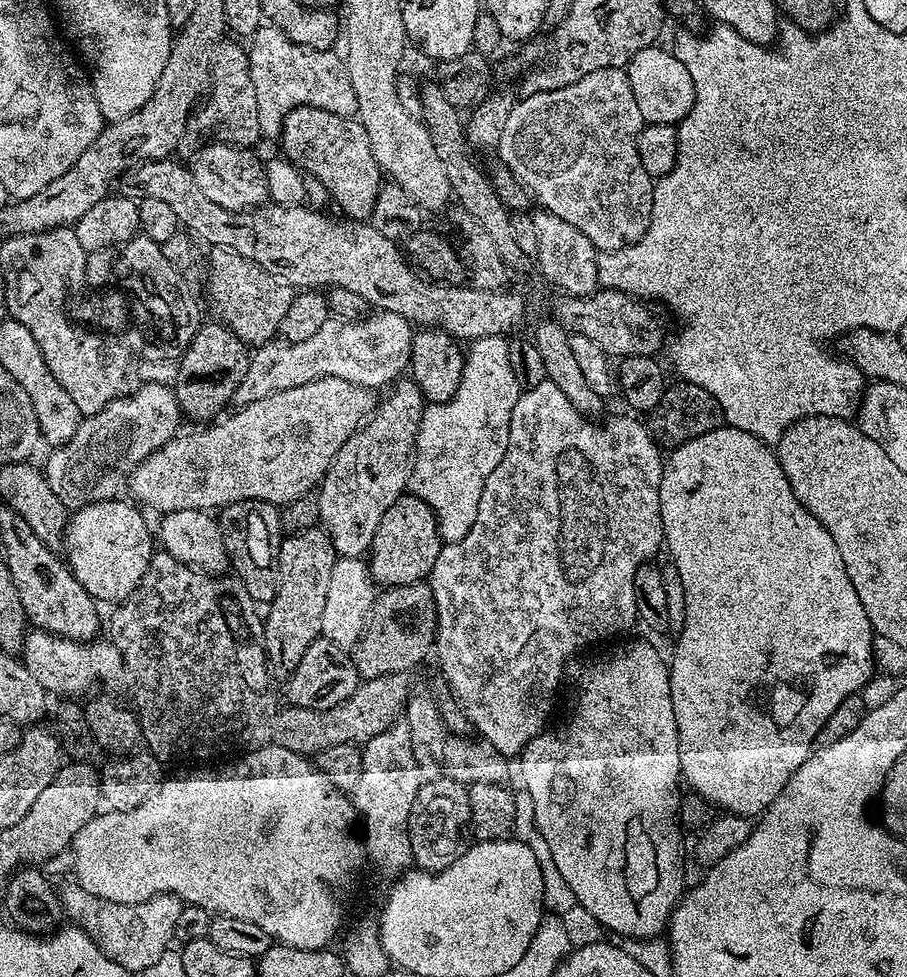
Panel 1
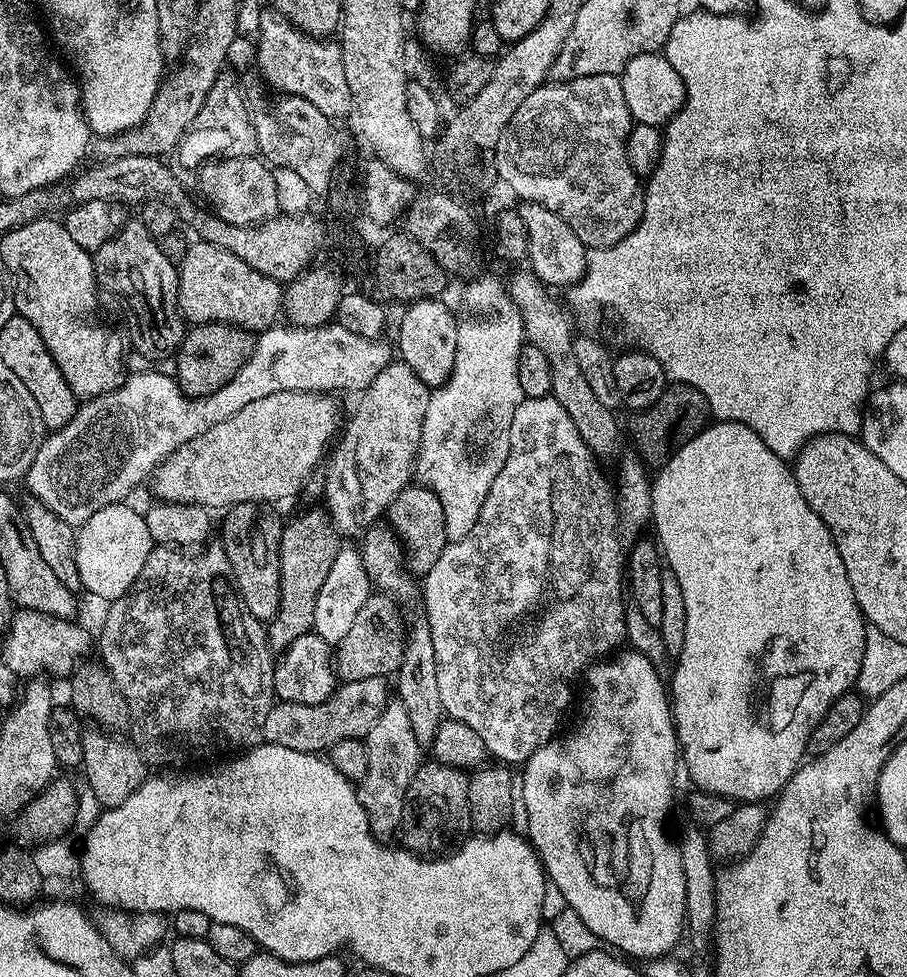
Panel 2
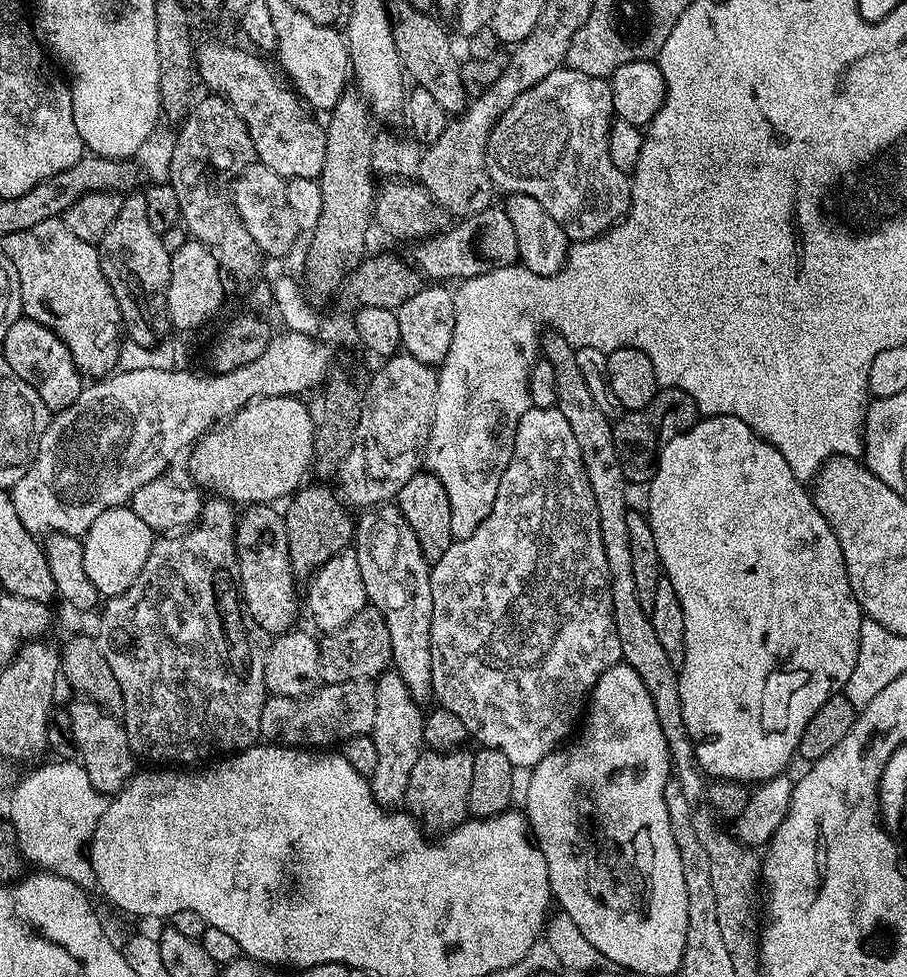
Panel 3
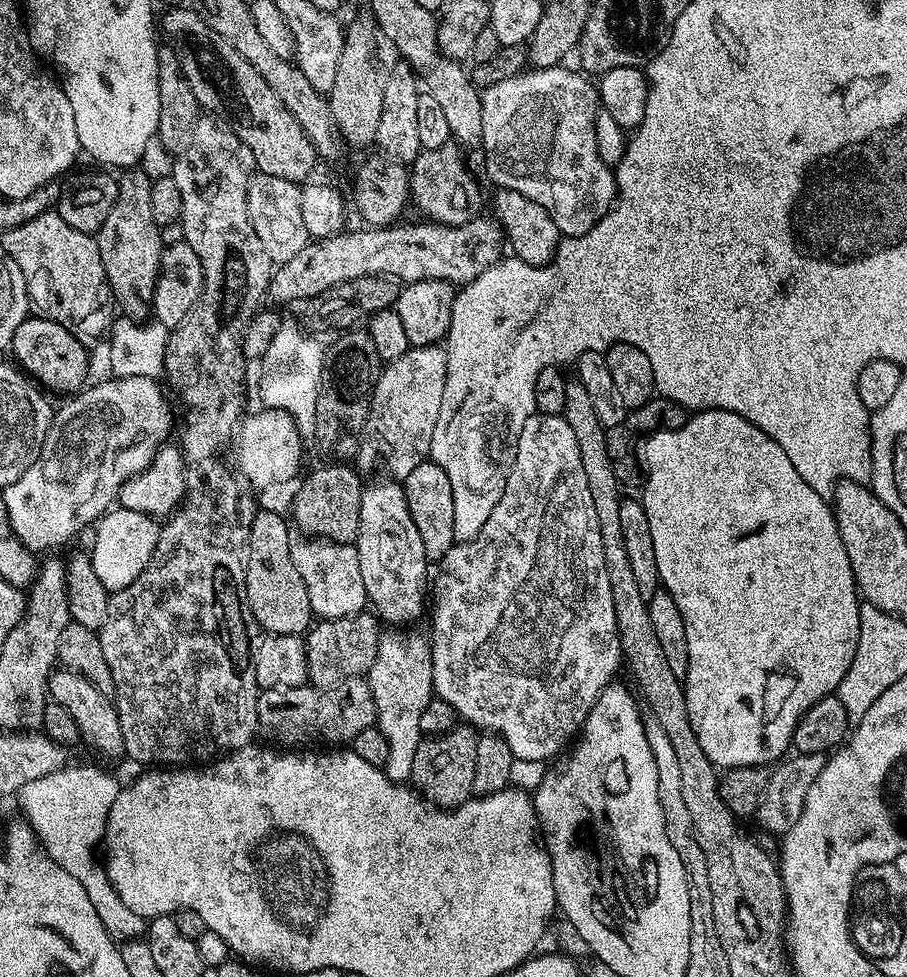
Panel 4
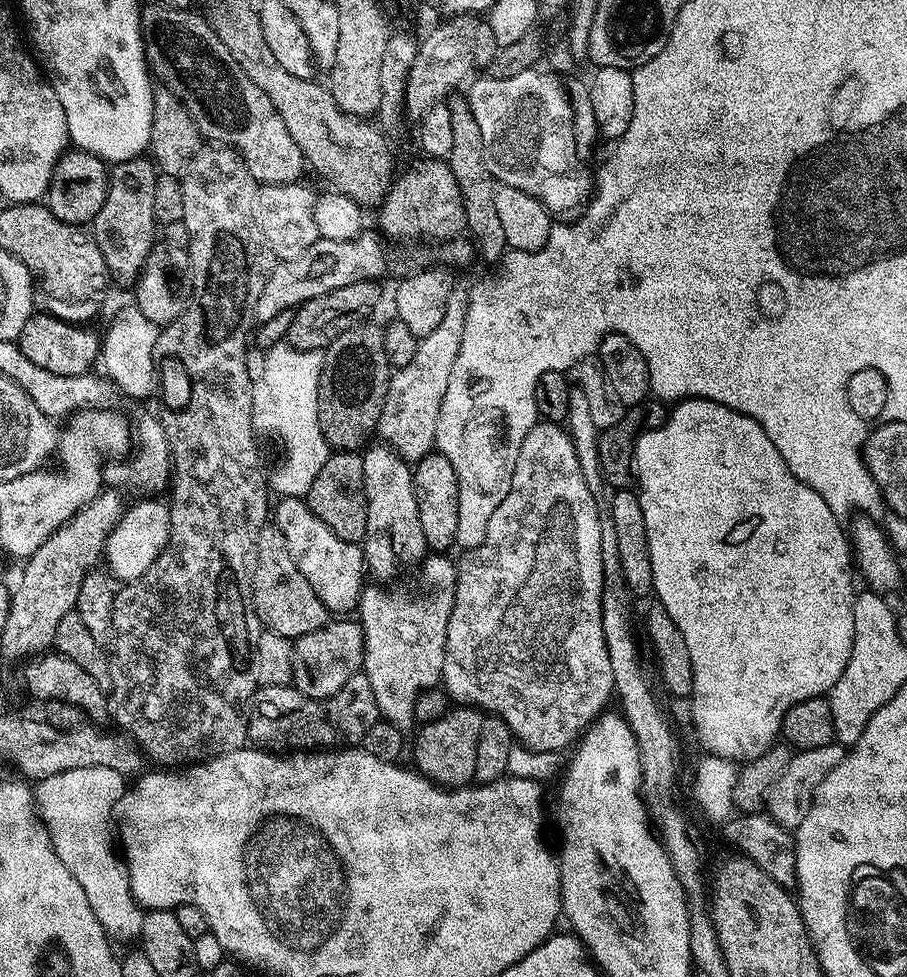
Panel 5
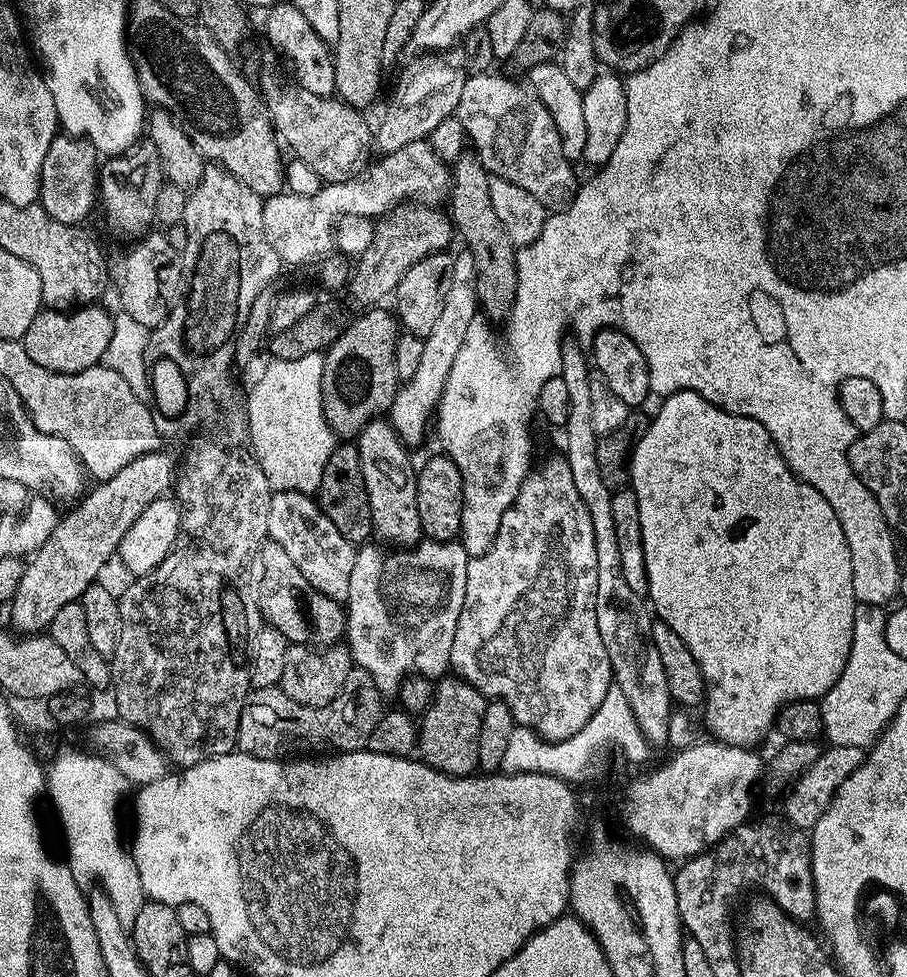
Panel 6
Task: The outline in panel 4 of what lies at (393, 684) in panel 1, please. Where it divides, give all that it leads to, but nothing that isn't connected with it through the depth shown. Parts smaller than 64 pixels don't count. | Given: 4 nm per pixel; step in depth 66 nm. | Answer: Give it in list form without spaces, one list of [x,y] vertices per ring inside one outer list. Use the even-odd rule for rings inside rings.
[[[353,678],[343,680],[334,688],[323,690],[311,686],[302,688],[266,688],[256,697],[256,713],[258,728],[272,740],[277,740],[280,746],[320,746],[325,740],[328,746],[344,746],[355,740],[362,730],[373,727],[376,723],[376,700],[370,694],[367,679]]]

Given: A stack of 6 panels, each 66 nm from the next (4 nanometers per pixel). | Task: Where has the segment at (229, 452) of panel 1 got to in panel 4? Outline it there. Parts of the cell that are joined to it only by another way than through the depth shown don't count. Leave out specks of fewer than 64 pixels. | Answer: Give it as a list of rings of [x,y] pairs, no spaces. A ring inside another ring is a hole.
[[[261,407],[259,411],[253,416],[245,415],[234,436],[237,464],[235,467],[239,475],[256,490],[272,488],[275,484],[284,484],[287,480],[297,479],[296,471],[300,468],[300,443],[302,443],[300,427],[291,414],[277,408]]]

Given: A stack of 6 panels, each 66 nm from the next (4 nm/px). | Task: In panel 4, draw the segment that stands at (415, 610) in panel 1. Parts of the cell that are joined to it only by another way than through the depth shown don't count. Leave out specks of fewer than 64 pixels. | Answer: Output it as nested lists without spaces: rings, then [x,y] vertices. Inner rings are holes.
[[[365,610],[357,616],[337,620],[320,620],[313,623],[306,633],[304,649],[311,687],[334,688],[343,680],[363,677],[370,670],[378,654],[378,642],[382,635],[382,624],[371,611]]]

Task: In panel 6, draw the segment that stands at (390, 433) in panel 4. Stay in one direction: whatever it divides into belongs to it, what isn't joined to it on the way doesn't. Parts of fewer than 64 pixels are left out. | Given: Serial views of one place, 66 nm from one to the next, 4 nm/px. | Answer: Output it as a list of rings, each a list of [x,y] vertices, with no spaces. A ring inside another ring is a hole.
[[[460,250],[455,253],[452,265],[454,274],[450,278],[450,291],[436,319],[434,330],[423,337],[422,358],[419,359],[418,370],[409,380],[403,381],[396,389],[396,397],[386,416],[392,429],[400,436],[406,446],[420,444],[424,435],[430,432],[430,421],[437,411],[438,403],[444,392],[444,383],[450,374],[450,366],[454,366],[454,358],[458,358],[458,350],[462,350],[462,342],[466,338],[466,330],[470,330],[470,322],[477,319],[478,301],[476,298],[476,267],[471,252]]]

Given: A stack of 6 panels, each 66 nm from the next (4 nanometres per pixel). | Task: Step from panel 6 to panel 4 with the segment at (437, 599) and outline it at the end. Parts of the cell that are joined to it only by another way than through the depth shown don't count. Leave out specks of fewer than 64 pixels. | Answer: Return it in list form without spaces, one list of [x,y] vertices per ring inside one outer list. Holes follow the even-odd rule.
[[[388,630],[381,635],[378,642],[378,654],[366,674],[370,694],[376,700],[376,723],[382,734],[386,734],[386,742],[390,745],[390,751],[386,757],[383,770],[391,780],[408,782],[412,779],[412,767],[414,766],[414,753],[418,751],[422,739],[420,722],[422,710],[434,699],[432,690],[432,645],[429,637],[416,630]]]

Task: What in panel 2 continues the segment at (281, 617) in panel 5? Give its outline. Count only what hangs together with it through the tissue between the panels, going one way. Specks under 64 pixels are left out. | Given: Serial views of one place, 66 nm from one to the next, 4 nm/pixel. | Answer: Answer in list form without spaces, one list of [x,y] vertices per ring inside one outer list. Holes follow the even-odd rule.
[[[260,502],[233,504],[223,513],[224,525],[221,526],[220,537],[218,537],[226,558],[230,558],[230,566],[234,570],[236,579],[236,589],[240,592],[242,602],[246,602],[246,610],[250,610],[250,614],[262,622],[273,620],[280,605],[280,529],[282,520],[279,520],[268,508],[271,507]]]

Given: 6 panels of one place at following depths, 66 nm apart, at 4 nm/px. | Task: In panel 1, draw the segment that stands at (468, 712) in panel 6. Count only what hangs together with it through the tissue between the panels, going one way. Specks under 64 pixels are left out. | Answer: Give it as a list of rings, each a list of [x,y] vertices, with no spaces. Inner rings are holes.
[[[439,775],[435,778],[428,778],[421,783],[420,789],[416,791],[416,801],[414,802],[414,806],[410,810],[410,818],[408,819],[408,833],[410,834],[410,850],[412,851],[412,864],[415,865],[417,869],[427,870],[433,874],[442,872],[444,869],[451,866],[454,861],[456,861],[460,853],[464,851],[466,847],[466,841],[464,841],[464,832],[466,836],[466,829],[470,825],[470,802],[468,801],[468,788],[463,784],[459,784],[458,782],[454,782],[446,775]]]

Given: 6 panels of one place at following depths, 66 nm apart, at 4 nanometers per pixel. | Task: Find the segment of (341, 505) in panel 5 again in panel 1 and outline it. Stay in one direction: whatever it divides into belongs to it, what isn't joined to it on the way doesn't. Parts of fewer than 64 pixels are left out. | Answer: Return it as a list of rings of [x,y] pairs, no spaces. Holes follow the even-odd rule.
[[[319,526],[285,535],[276,550],[276,593],[267,605],[264,621],[264,649],[268,655],[268,671],[273,677],[287,678],[296,671],[302,654],[322,636],[322,613],[326,610],[326,589],[330,586],[330,570],[338,557],[330,538]]]

